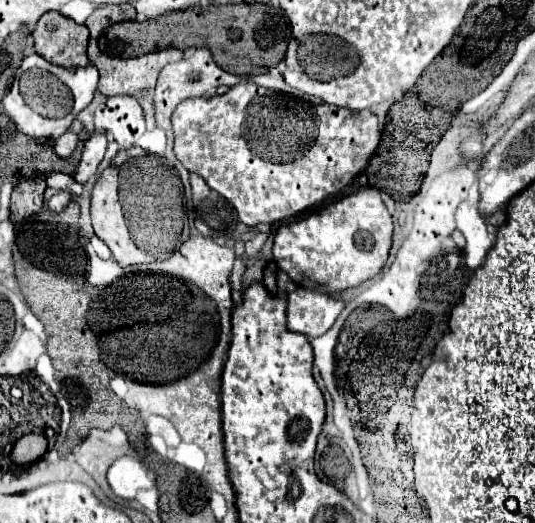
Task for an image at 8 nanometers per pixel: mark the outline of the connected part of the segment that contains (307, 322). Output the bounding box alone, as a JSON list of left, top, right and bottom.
[288,289,344,337]

